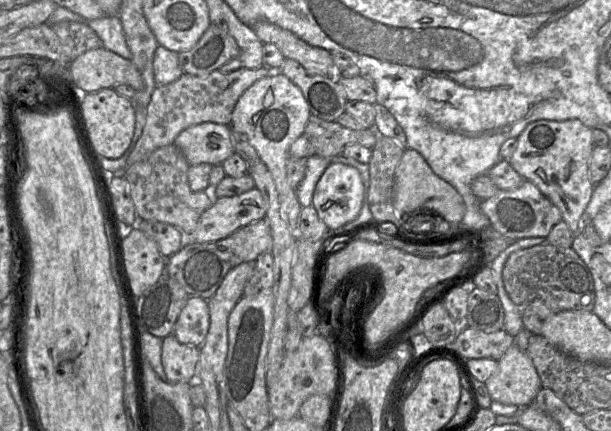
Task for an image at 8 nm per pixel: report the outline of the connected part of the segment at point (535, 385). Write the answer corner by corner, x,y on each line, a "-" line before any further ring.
513,344
498,361
497,370
485,385
492,400
521,408
529,406
543,388
531,358
516,344

